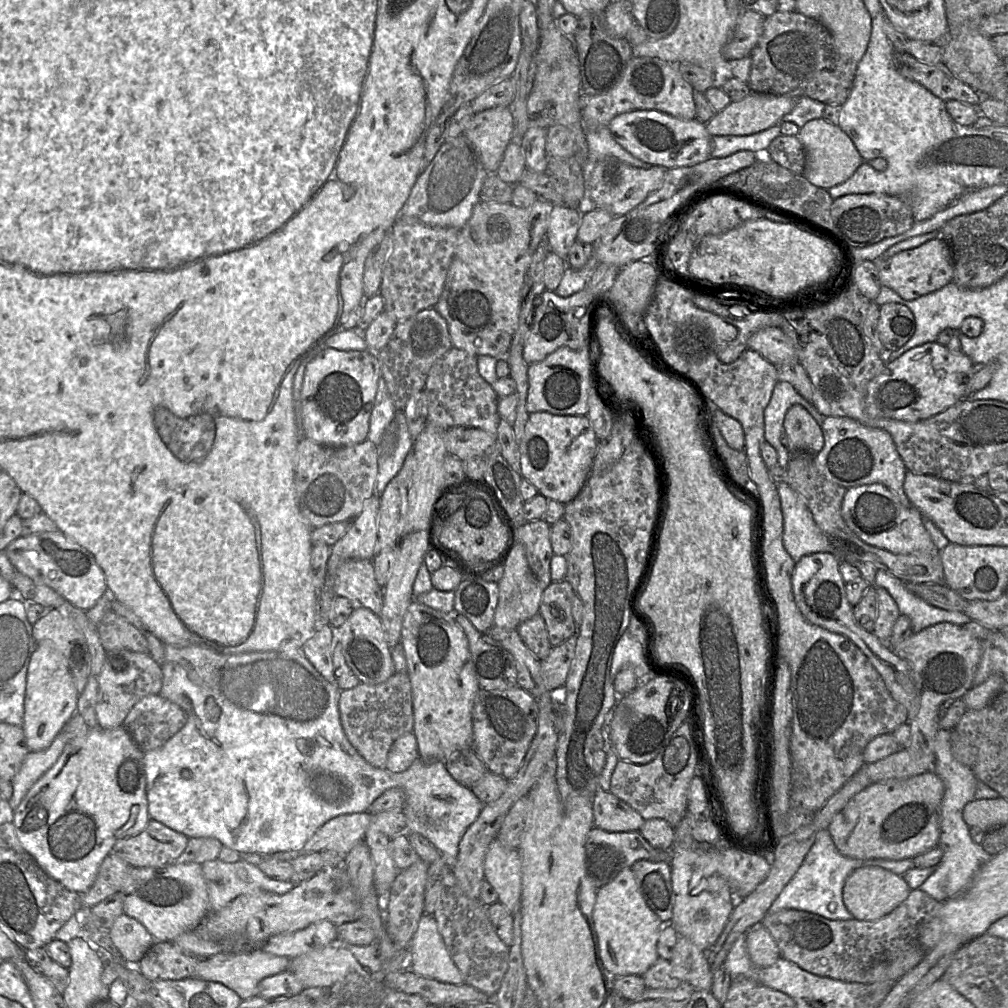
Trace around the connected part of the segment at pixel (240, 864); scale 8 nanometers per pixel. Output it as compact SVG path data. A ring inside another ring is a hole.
M216 858L200 865L207 886L211 911L219 910L241 894L254 890L285 894L294 888L292 882L270 878L257 866L244 859L225 863Z

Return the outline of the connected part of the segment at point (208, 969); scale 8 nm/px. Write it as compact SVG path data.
M261 949L250 952L223 951L209 958L200 959L193 977L221 983L245 1000L258 996L258 984L262 979L289 970L290 961L291 959L285 956L276 956Z

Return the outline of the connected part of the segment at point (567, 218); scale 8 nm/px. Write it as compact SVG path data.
M554 204L549 216L546 237L550 251L565 262L572 245L577 240L581 215L577 208Z

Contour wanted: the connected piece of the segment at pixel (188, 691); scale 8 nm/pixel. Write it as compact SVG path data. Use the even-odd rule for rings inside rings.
M164 644L164 652L165 652L164 662L160 666L163 674L163 679L162 679L162 688L160 690L159 695L171 701L172 703L175 703L179 707L181 707L182 710L186 713L187 721L185 725L175 735L173 735L168 741L166 741L162 746L154 750L144 752L143 765L144 765L144 771L146 776L146 796L147 796L147 803L148 803L148 814L150 819L164 824L170 829L185 835L187 838L199 838L199 837L215 838L219 840L223 846L230 848L234 851L237 851L241 855L248 854L248 853L274 854L277 852L292 851L292 850L297 850L302 848L303 845L315 834L317 829L320 828L323 824L325 824L329 820L343 814L366 812L368 811L372 802L375 801L375 799L377 799L384 791L390 788L400 788L405 792L405 797L406 797L405 803L402 807L402 811L406 818L407 836L411 833L419 833L424 837L426 837L436 847L436 849L441 853L441 855L445 858L445 860L448 862L449 866L452 868L452 871L453 871L453 865L458 854L459 843L461 841L461 838L466 832L466 830L469 828L469 826L477 819L481 810L484 807L484 804L472 792L471 788L460 784L450 775L450 773L446 769L445 761L423 760L420 757L418 757L408 769L398 773L391 772L387 768L381 769L381 768L376 768L370 765L352 746L352 744L349 742L349 740L347 739L343 731L341 721L340 721L339 707L338 707L339 695L342 690L340 690L336 684L329 683L319 672L317 672L317 670L313 667L313 665L307 660L302 650L287 651L284 653L249 652L249 653L226 655L226 654L218 653L212 649L209 649L203 646L197 646L197 645L175 646L175 645ZM265 824L269 824L268 830L264 830L263 828Z

